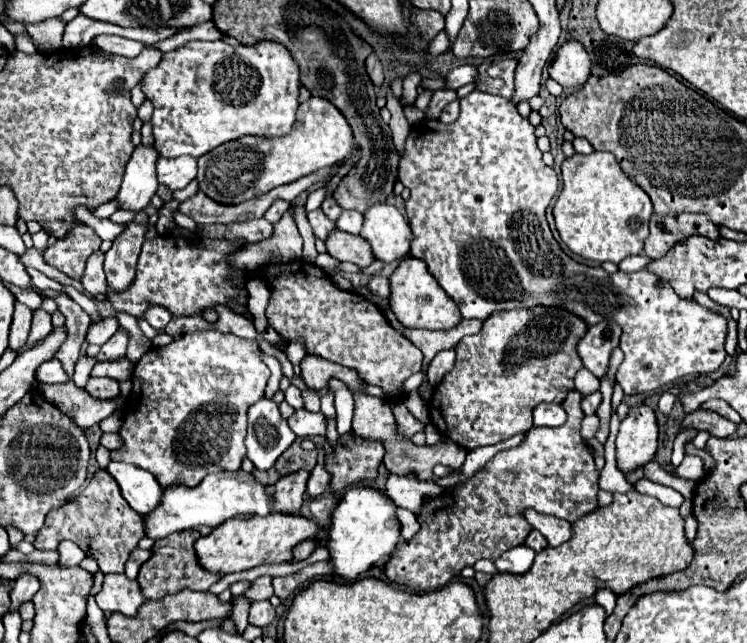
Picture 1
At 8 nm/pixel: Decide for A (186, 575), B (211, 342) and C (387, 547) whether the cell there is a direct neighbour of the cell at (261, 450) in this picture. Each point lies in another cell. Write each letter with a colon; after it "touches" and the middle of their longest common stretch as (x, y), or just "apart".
A: apart
B: touches (246, 425)
C: apart

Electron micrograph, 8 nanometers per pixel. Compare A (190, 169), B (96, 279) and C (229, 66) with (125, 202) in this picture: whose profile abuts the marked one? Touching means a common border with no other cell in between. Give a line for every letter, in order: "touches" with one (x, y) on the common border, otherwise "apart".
A: touches (154, 171)
B: apart
C: touches (156, 150)

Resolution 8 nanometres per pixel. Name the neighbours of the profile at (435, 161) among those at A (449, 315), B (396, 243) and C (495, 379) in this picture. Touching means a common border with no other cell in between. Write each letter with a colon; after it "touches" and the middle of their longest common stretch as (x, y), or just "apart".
A: touches (439, 284)
B: touches (412, 232)
C: touches (543, 305)

